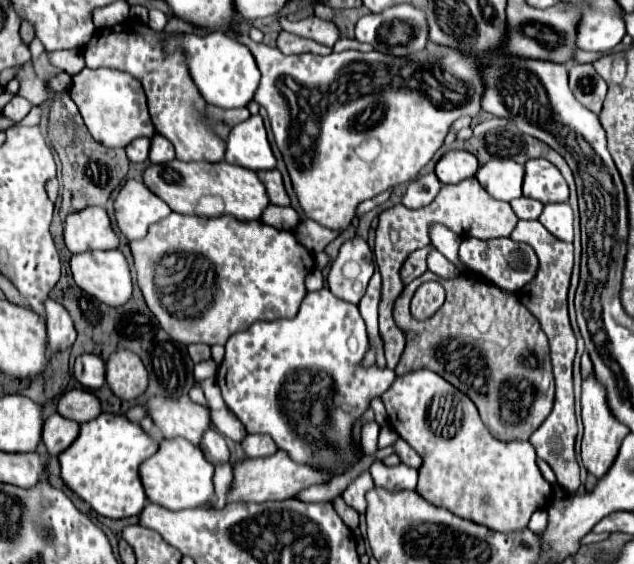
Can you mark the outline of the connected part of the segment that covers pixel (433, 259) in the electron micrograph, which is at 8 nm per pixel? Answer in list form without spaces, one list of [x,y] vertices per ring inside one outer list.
[[[433,250],[427,258],[427,264],[429,264],[429,270],[435,272],[435,274],[441,274],[441,276],[457,276],[457,266],[451,264],[443,254],[439,254],[437,250]]]

